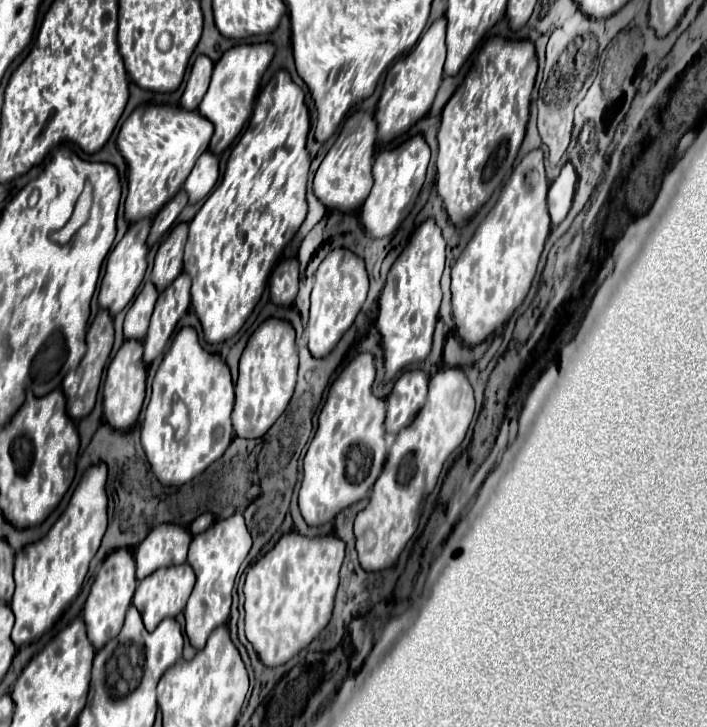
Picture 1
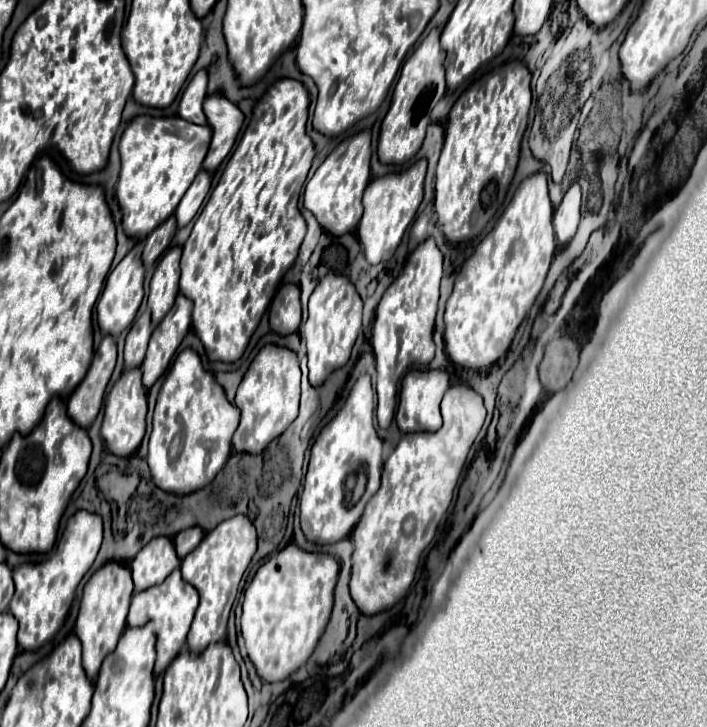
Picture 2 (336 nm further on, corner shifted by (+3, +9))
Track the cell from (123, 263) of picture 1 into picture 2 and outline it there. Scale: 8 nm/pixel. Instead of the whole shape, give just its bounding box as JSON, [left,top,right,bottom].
[96,244,144,336]

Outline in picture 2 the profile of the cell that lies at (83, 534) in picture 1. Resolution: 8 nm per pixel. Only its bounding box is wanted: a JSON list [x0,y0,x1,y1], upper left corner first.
[10,510,102,650]

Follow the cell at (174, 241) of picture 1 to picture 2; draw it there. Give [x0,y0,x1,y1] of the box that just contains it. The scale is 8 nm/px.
[148,248,182,326]

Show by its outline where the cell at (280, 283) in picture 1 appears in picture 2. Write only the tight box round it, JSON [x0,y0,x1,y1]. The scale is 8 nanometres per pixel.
[270,284,302,336]

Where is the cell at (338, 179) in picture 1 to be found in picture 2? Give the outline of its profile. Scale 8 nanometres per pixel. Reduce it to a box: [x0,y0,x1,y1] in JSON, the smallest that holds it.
[304,132,372,236]

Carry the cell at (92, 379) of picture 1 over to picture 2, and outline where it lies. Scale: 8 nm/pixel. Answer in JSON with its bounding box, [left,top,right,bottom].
[68,336,116,428]

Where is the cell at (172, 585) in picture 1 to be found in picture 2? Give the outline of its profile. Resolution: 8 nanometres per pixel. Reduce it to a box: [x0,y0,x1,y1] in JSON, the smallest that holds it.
[128,570,198,676]

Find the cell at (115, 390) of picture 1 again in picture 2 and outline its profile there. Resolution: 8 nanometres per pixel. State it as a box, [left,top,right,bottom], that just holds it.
[102,368,148,458]

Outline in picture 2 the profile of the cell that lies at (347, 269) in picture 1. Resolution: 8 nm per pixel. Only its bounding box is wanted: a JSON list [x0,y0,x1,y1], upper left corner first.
[300,274,362,388]

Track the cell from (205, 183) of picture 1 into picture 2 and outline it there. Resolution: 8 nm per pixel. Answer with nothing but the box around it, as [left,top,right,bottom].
[176,170,210,228]

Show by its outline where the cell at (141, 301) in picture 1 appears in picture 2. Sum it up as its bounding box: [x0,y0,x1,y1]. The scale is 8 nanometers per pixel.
[124,310,152,370]

